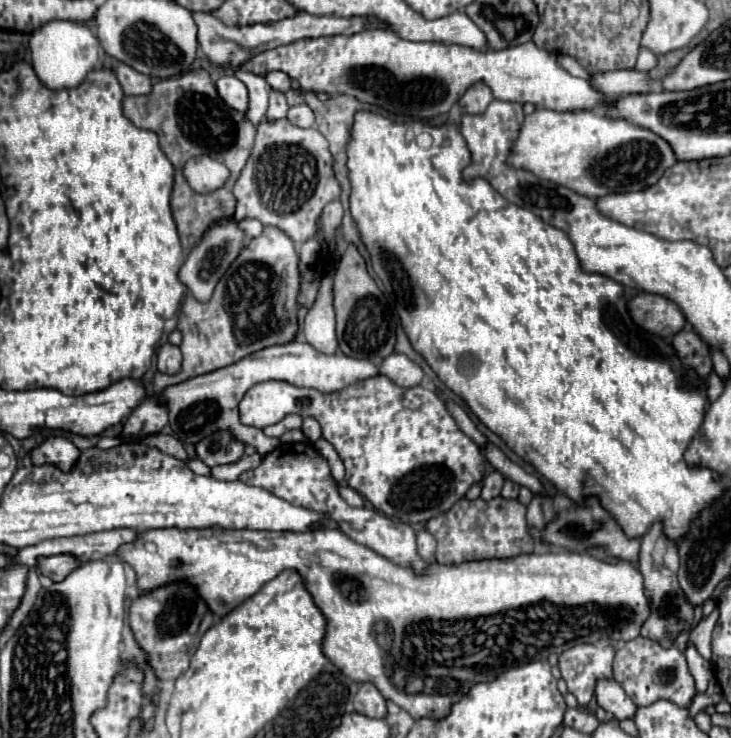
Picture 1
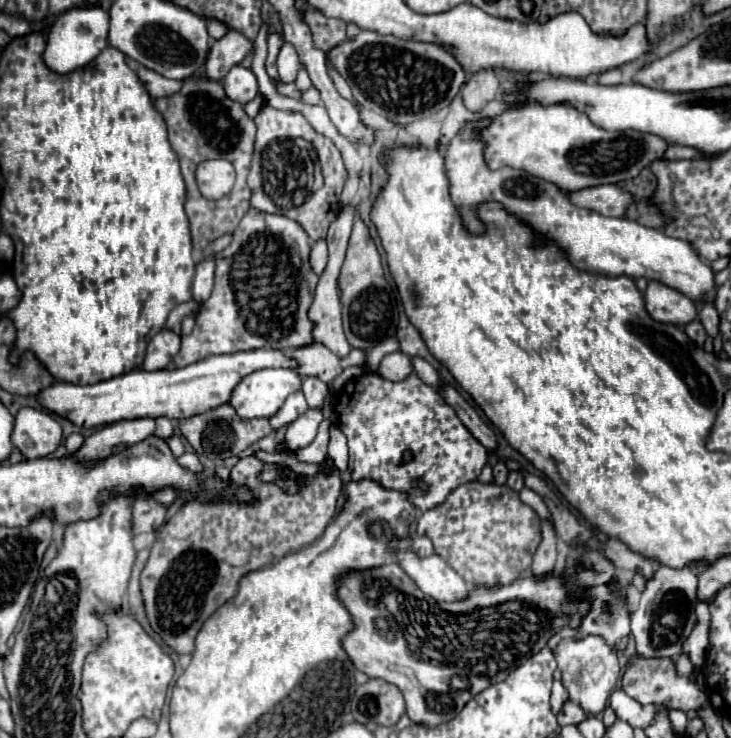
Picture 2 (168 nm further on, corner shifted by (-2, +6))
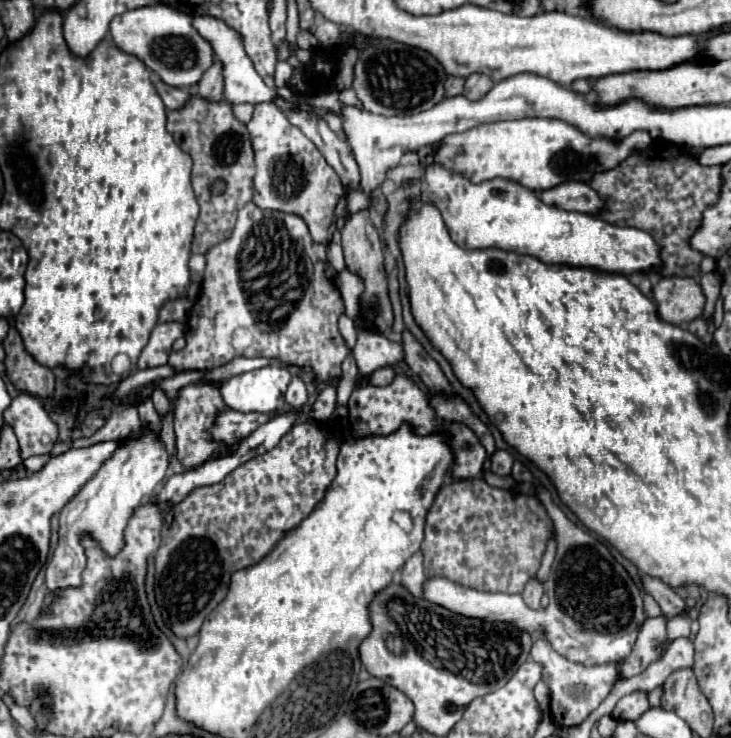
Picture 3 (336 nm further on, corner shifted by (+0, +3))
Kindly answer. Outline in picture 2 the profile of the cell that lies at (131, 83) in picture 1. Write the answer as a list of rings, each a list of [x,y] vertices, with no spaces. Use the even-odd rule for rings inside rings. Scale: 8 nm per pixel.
[[[140,67],[138,69],[138,77],[142,81],[142,85],[146,87],[146,91],[150,93],[150,97],[166,97],[166,95],[172,95],[176,93],[180,87],[182,87],[182,81],[176,81],[176,79],[166,79],[162,77],[160,73],[152,71],[152,69],[146,69],[146,67]]]

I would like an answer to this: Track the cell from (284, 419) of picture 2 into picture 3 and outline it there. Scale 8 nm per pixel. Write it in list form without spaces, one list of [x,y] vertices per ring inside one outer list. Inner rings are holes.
[[[292,376],[292,382],[288,384],[288,390],[286,390],[286,402],[292,406],[292,408],[300,408],[304,406],[308,400],[308,392],[306,392],[306,384],[300,376]]]

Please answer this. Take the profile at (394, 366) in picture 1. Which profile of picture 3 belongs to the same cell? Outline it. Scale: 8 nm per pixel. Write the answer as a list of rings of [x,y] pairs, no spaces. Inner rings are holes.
[[[378,368],[372,376],[370,376],[370,384],[372,386],[386,386],[394,380],[394,370],[392,368]]]

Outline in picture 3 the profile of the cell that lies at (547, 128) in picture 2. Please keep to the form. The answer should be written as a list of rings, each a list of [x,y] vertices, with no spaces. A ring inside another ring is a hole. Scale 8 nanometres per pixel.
[[[520,118],[506,122],[480,124],[462,134],[450,134],[434,154],[434,162],[466,176],[478,184],[492,178],[506,178],[534,192],[554,188],[562,182],[590,180],[596,172],[616,168],[632,150],[646,148],[652,142],[648,132],[632,132],[624,140],[590,138],[578,128],[556,118]]]

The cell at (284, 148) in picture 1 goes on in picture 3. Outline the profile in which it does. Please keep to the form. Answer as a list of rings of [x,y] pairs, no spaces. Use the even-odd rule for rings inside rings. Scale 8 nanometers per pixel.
[[[264,102],[254,106],[254,116],[248,122],[248,132],[252,138],[256,154],[256,176],[254,176],[254,204],[260,208],[280,210],[298,214],[306,220],[314,242],[330,244],[336,230],[336,206],[346,198],[342,182],[336,184],[336,172],[326,164],[318,148],[308,140],[302,130],[286,120],[276,104]]]

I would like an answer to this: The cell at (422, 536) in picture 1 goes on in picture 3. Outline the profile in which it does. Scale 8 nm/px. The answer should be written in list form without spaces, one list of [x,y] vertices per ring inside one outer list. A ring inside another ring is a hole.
[[[414,554],[402,568],[402,586],[412,594],[422,598],[422,586],[424,586],[424,566],[422,566],[422,554]]]

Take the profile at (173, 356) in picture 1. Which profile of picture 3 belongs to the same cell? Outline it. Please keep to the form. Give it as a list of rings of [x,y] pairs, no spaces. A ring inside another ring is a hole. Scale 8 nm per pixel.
[[[182,322],[156,324],[146,348],[142,350],[142,354],[138,358],[138,368],[144,370],[144,368],[154,368],[154,366],[166,364],[168,356],[172,352],[172,344],[180,336],[184,336],[184,324]]]

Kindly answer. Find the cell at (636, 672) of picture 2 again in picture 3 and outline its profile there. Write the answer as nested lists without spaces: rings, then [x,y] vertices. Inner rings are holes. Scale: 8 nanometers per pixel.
[[[632,692],[618,700],[612,718],[614,720],[638,720],[648,710],[648,694],[644,692]]]

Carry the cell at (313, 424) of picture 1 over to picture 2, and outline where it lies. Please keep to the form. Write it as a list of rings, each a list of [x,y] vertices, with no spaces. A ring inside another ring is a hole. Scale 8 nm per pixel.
[[[306,377],[304,385],[302,385],[302,393],[306,397],[308,407],[322,409],[326,399],[330,397],[330,387],[324,381],[320,381],[318,377]]]

